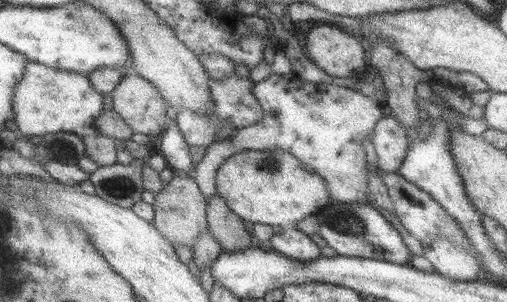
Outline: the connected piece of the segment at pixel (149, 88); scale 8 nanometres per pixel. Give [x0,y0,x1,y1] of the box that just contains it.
[113,73,169,136]

